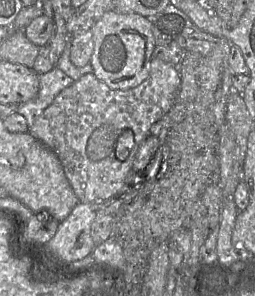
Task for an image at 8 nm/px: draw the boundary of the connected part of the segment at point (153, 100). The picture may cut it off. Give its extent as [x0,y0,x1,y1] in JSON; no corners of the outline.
[29,57,180,206]

